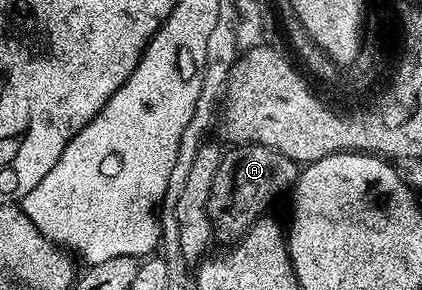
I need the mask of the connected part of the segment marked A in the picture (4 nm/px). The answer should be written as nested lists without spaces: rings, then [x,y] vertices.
[[[235,146],[228,149],[217,168],[217,176],[213,176],[213,188],[207,205],[218,241],[230,243],[242,239],[247,229],[264,217],[270,211],[267,209],[283,193],[284,197],[294,187],[299,171],[300,167],[293,159],[273,148]]]

